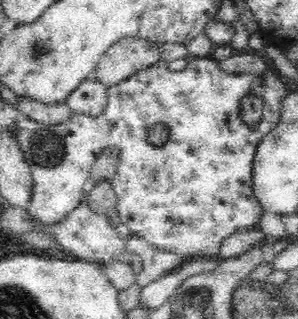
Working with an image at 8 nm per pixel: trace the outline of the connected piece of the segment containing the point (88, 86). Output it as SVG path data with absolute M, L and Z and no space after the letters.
M94 76L72 92L67 103L76 114L99 118L107 111L108 86Z

